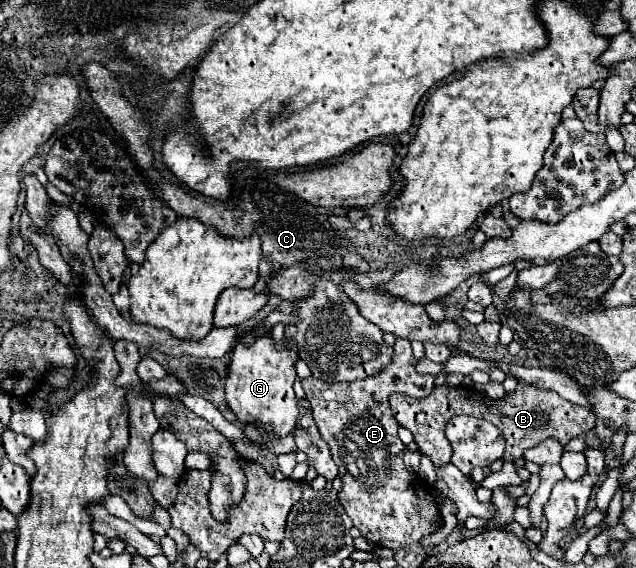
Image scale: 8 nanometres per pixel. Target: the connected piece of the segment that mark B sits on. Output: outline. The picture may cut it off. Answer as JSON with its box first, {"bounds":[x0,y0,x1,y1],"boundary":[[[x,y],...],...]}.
{"bounds":[390,386,592,466],"boundary":[[[434,386],[434,390],[426,398],[410,398],[406,394],[392,394],[390,406],[394,418],[400,426],[408,428],[414,434],[414,442],[418,450],[434,462],[434,466],[446,466],[452,458],[452,448],[448,438],[444,436],[446,422],[460,412],[468,412],[470,416],[484,418],[494,426],[502,428],[506,438],[504,460],[518,460],[528,446],[536,446],[536,442],[544,438],[558,438],[562,444],[568,444],[572,438],[592,430],[592,412],[582,406],[572,406],[572,402],[552,394],[552,390],[532,390],[532,386],[516,386],[512,394],[506,394],[502,400],[492,400],[486,394],[464,388],[464,386]]]}

